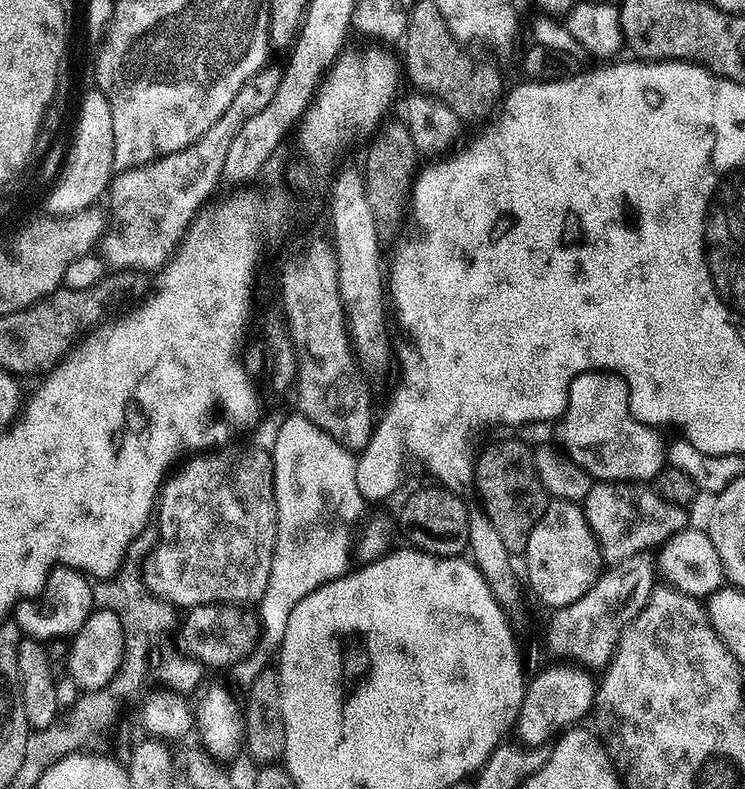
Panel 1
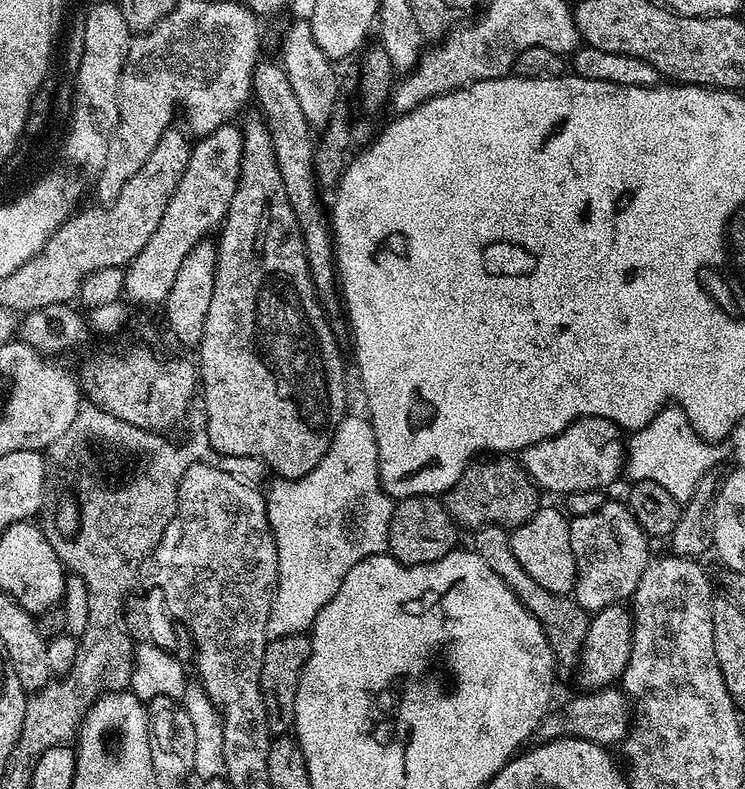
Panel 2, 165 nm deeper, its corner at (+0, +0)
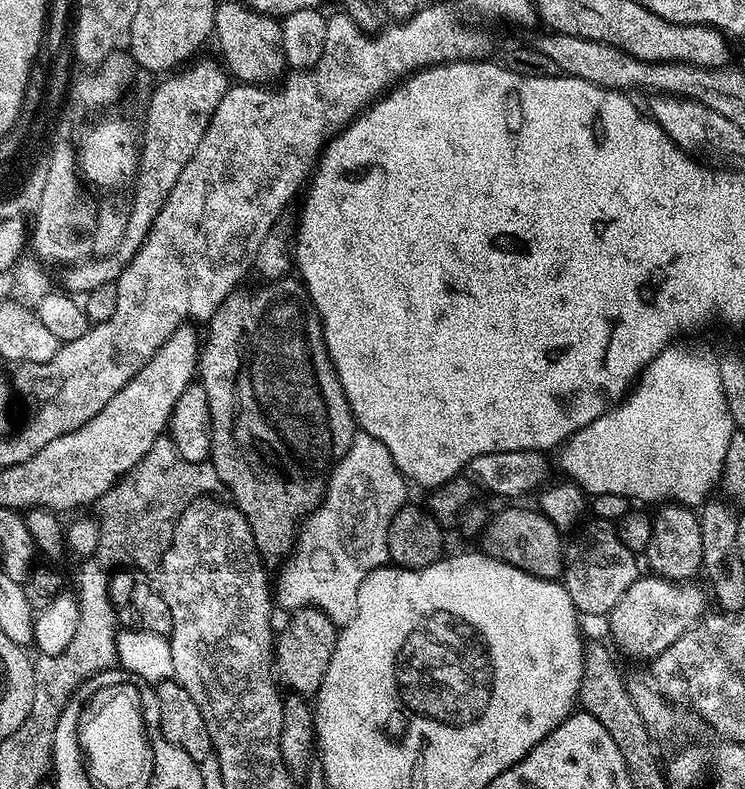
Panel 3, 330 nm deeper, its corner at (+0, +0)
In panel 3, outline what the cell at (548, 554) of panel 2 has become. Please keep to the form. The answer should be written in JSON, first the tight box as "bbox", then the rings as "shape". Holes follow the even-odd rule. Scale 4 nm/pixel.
{"bbox":[482,508,566,580],"shape":[[[504,508],[500,513],[493,515],[484,527],[482,533],[482,551],[485,556],[492,556],[496,560],[506,562],[515,568],[523,568],[531,576],[537,576],[543,580],[556,580],[563,573],[566,540],[563,540],[561,529],[557,528],[554,522],[544,516],[543,512],[532,508]]]}

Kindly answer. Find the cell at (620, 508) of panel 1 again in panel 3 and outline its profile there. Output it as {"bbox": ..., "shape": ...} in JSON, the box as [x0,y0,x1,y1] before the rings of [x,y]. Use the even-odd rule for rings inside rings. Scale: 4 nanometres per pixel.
{"bbox":[562,521,639,617],"shape":[[[591,521],[565,549],[562,583],[579,615],[605,617],[618,598],[639,579],[637,555],[617,536],[609,521]]]}

